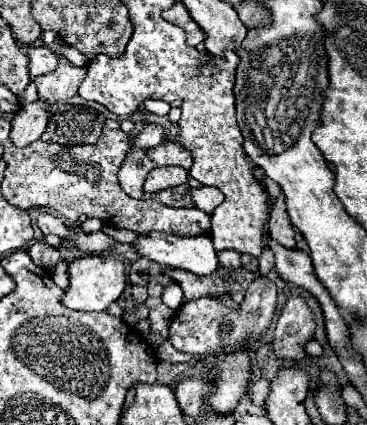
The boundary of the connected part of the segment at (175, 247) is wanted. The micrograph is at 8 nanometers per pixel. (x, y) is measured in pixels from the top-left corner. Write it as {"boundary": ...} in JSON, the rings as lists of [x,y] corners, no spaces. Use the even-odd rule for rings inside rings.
{"boundary":[[[152,231],[148,235],[140,235],[132,245],[142,257],[166,267],[180,267],[194,275],[210,275],[218,269],[216,251],[212,249],[208,235],[176,237],[170,233]]]}

